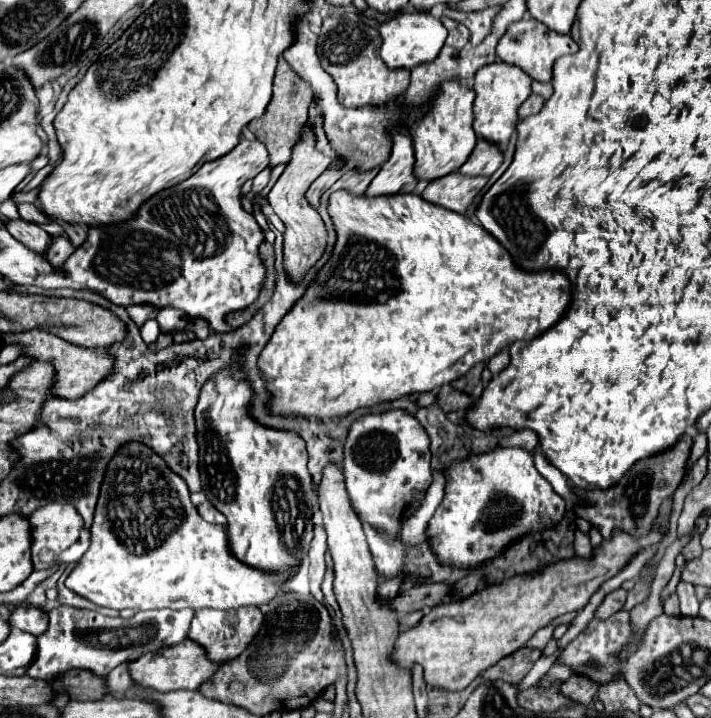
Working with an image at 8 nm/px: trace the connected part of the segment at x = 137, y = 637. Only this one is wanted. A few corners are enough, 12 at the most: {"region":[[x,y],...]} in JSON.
{"region":[[58,606],[28,676],[52,682],[182,642],[194,610]]}

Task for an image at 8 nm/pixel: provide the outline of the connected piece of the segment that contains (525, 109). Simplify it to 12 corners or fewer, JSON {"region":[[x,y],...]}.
{"region":[[530,94],[520,106],[520,120],[540,112],[544,100]]}

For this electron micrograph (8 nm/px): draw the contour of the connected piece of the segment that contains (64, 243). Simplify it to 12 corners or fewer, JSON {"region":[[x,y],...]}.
{"region":[[66,234],[54,236],[46,258],[52,266],[62,266],[74,252]]}

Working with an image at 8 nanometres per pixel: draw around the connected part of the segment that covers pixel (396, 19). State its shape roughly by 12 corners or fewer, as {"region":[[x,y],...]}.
{"region":[[430,12],[382,22],[380,56],[390,68],[436,58],[444,24]]}

